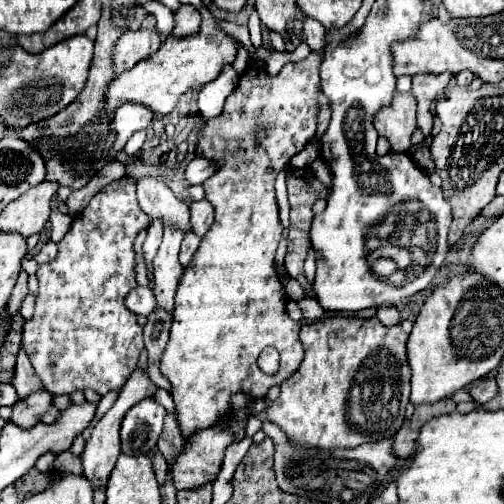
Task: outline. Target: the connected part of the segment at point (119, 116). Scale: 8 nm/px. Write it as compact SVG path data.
M123 104L119 110L115 110L115 118L111 122L113 132L117 136L113 148L109 150L109 156L115 156L117 150L121 150L127 140L141 128L147 128L153 120L153 112L145 106L139 104Z

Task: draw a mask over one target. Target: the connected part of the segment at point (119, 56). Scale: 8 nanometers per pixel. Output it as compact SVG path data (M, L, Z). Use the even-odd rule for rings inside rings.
M139 28L139 30L125 32L115 44L113 70L119 74L133 68L137 62L147 58L151 52L155 52L159 44L161 44L161 36L157 30Z

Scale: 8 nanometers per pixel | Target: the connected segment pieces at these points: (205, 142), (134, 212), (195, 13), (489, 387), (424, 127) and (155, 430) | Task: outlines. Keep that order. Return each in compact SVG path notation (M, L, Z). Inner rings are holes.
M311 52L297 64L285 64L279 76L249 70L235 92L227 98L223 114L199 128L197 154L219 164L215 176L203 184L205 198L215 206L215 222L201 238L191 264L179 280L171 338L161 356L161 374L171 382L171 396L183 440L229 416L233 394L243 392L253 400L265 398L269 388L281 386L303 360L303 346L299 340L301 324L291 320L285 310L285 292L275 270L275 250L281 240L283 226L279 222L273 182L289 160L315 136L321 58L323 56ZM269 346L275 346L281 352L281 368L275 376L263 374L257 366L261 350Z
M127 178L123 182L113 182L111 186L103 188L97 196L91 198L91 202L87 204L87 208L83 212L79 212L69 228L69 232L65 234L65 238L57 244L59 246L59 254L53 262L49 264L43 264L39 266L37 270L37 280L39 280L39 296L37 296L37 302L35 302L35 314L29 322L23 324L23 348L25 352L29 354L31 358L31 364L35 368L35 372L39 374L39 378L43 380L45 384L45 390L49 390L51 394L71 394L75 390L85 390L85 388L93 388L97 394L107 394L109 390L121 390L123 384L127 382L127 378L131 376L131 372L137 368L137 360L139 360L139 354L143 350L143 334L141 334L141 326L137 324L137 316L133 312L127 310L127 306L123 304L127 292L131 288L137 286L135 282L135 252L133 252L133 240L137 238L137 234L141 230L147 230L149 224L151 224L151 218L139 208L137 204L137 198L135 198L135 180L133 178Z
M185 4L175 12L175 30L173 36L189 36L199 32L201 26L201 14L195 6Z
M487 376L487 378L477 380L475 384L471 384L469 394L471 394L471 398L477 404L485 404L485 402L489 402L497 394L497 384L495 384L495 380L491 376Z
M417 74L413 78L413 96L417 100L417 124L425 136L429 136L433 128L433 102L437 92L441 90L441 80L443 78L435 74Z
M153 398L137 402L121 422L121 452L123 454L151 454L163 428L165 408Z

